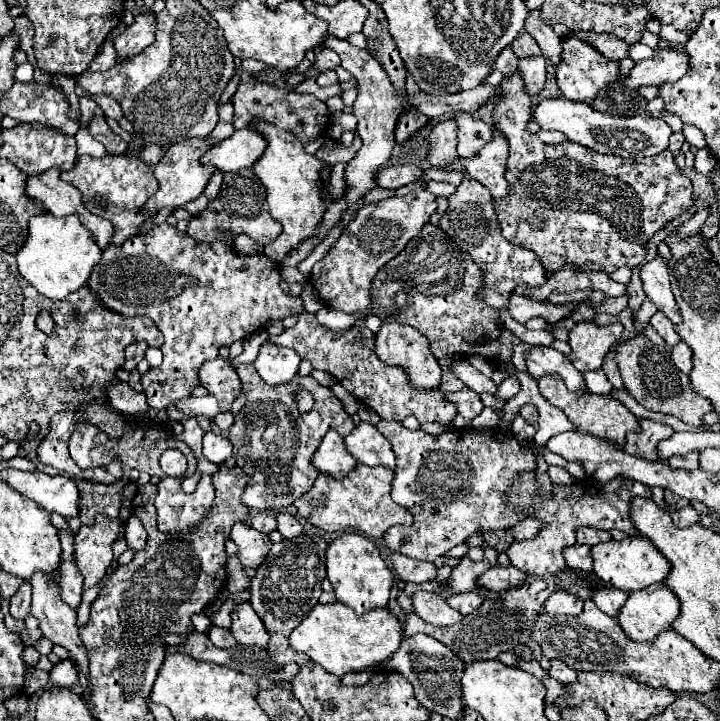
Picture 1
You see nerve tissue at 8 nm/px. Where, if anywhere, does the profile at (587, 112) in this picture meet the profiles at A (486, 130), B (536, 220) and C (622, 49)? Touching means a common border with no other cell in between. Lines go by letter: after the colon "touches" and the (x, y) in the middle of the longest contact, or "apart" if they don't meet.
A: apart
B: touches (613, 154)
C: apart

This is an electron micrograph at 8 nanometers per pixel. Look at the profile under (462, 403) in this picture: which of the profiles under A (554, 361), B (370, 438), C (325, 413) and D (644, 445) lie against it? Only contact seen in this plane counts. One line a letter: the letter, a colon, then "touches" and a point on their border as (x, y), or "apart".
A: apart
B: apart
C: apart
D: apart

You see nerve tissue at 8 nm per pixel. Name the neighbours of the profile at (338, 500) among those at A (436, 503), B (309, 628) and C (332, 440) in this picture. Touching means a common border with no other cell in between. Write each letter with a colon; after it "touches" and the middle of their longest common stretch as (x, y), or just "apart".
A: touches (397, 502)
B: apart
C: touches (339, 477)

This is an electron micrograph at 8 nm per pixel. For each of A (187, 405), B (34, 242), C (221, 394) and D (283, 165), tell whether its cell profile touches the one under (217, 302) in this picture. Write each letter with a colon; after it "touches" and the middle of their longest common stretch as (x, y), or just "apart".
A: touches (182, 398)
B: touches (94, 266)
C: touches (201, 366)
D: touches (271, 258)

